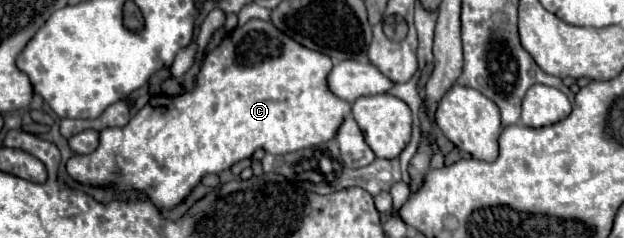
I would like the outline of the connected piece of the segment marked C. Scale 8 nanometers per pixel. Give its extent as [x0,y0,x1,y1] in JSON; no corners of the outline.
[66,19,350,209]

